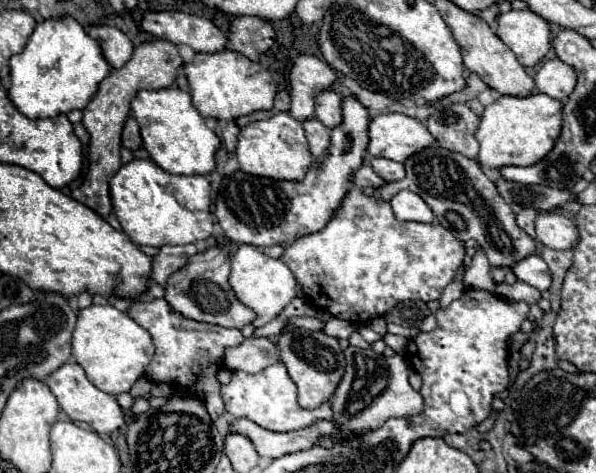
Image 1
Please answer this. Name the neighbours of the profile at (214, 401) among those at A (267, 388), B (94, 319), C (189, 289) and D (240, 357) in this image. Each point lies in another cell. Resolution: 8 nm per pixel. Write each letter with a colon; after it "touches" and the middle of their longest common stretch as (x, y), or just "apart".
A: touches (222, 398)
B: touches (148, 334)
C: touches (197, 320)
D: touches (227, 349)

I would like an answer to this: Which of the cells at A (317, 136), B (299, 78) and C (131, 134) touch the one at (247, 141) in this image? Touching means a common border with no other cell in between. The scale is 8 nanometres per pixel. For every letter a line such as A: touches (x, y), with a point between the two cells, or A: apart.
A: touches (307, 141)
B: touches (294, 118)
C: apart

